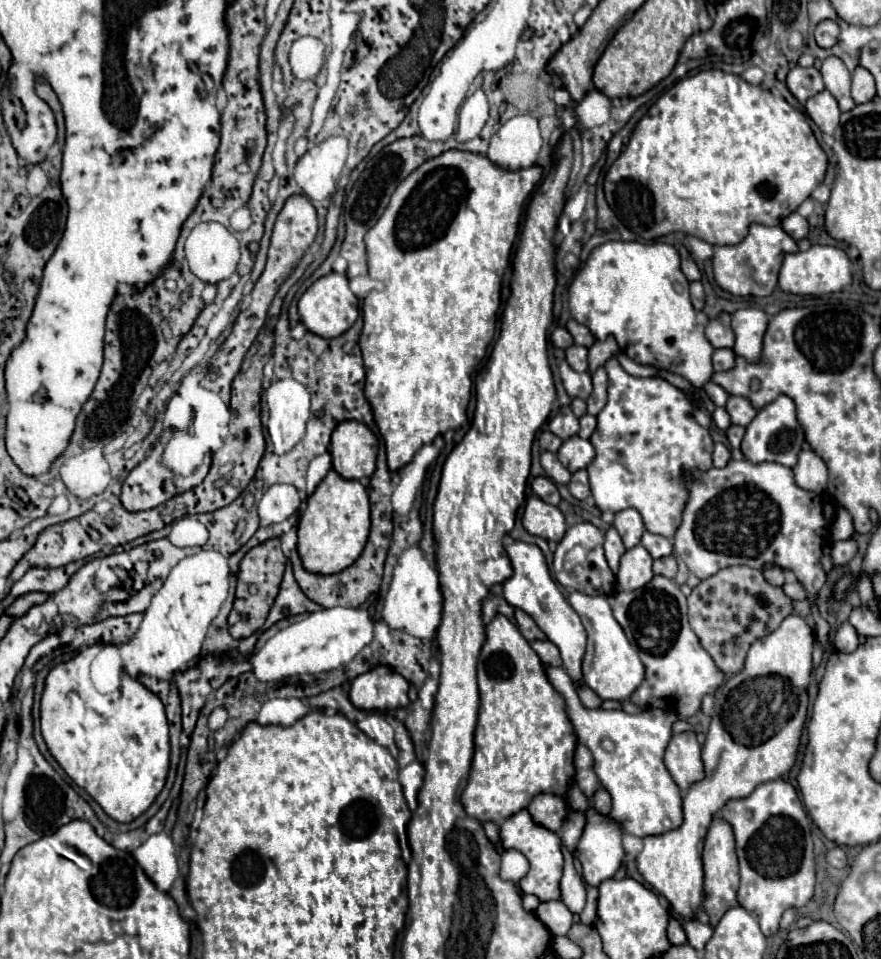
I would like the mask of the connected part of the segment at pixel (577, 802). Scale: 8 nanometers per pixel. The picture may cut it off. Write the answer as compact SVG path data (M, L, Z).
M576 783L570 785L568 789L568 795L566 795L566 801L568 801L568 807L570 809L582 809L588 817L588 823L584 827L584 833L582 833L582 839L578 843L578 855L580 855L580 863L582 863L582 877L586 881L586 885L592 885L592 887L598 887L604 879L610 879L616 875L616 871L620 869L622 865L622 859L624 859L624 847L622 847L622 827L608 819L606 815L598 815L598 811L594 811L594 805L592 801L588 801L582 791L578 789Z

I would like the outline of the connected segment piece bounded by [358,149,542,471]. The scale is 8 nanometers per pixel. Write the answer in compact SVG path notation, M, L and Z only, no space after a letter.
M450 149L450 151L442 153L440 157L428 159L416 171L412 171L396 187L396 191L394 191L384 215L380 217L380 221L366 233L364 243L366 243L366 253L368 253L368 273L370 273L370 279L380 281L384 287L382 287L382 291L372 289L364 297L364 303L362 303L364 329L362 329L358 345L360 345L360 351L362 351L364 371L366 371L364 395L366 395L366 401L372 407L374 421L380 429L380 435L386 441L386 455L388 455L390 471L402 469L406 463L410 463L410 459L414 457L414 453L422 445L432 443L438 435L446 433L448 429L458 429L458 427L466 425L466 421L468 421L466 405L470 401L470 391L472 391L472 379L470 377L472 377L476 365L484 359L486 347L492 341L494 327L496 327L496 311L500 307L502 275L508 267L508 257L510 257L510 249L512 249L512 243L514 243L516 233L518 233L522 207L524 207L528 195L532 193L532 189L536 187L536 183L540 181L540 177L542 177L542 169L536 167L536 165L528 167L528 169L520 169L520 171L504 171L498 165L494 165L492 161L488 161L488 157L484 157L484 155Z

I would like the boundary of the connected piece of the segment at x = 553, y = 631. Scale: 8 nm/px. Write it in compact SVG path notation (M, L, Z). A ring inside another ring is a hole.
M514 541L512 545L506 547L506 553L510 557L514 573L508 581L502 583L504 599L512 607L526 611L538 623L538 627L542 627L546 637L560 649L566 673L572 677L572 681L576 685L582 683L580 667L582 667L582 655L586 649L586 631L582 627L582 621L578 619L578 613L568 605L564 595L560 593L560 589L556 587L555 580L548 571L548 565L546 565L546 559L544 559L540 547L524 543L524 541Z

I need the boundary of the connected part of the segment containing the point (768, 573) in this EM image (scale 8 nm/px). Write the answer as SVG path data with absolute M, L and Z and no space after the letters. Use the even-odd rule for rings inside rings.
M766 567L766 569L764 569L764 579L766 579L770 585L782 587L782 585L784 585L784 571L782 571L780 567Z

